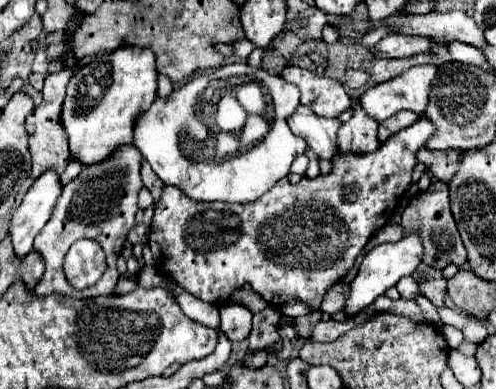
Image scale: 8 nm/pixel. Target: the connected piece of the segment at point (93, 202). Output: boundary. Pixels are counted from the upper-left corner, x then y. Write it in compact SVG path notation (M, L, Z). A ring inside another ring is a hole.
M127 144L115 150L115 154L107 158L107 162L99 162L95 166L83 166L81 174L63 186L57 206L53 208L51 220L45 224L45 228L35 238L35 250L41 250L43 260L45 260L45 274L35 286L33 294L45 296L45 294L59 292L65 296L75 296L75 298L93 298L93 296L113 294L117 280L119 280L115 262L117 262L117 256L121 254L123 242L127 240L127 232L135 224L135 212L139 208L137 196L139 196L139 190L143 188L141 174L139 174L141 160L143 160L143 154L139 152L139 148L133 144ZM79 238L97 240L107 254L105 274L95 286L85 288L85 290L75 290L63 274L63 256L69 250L69 246Z

